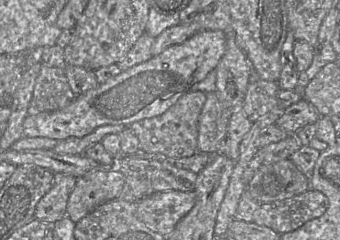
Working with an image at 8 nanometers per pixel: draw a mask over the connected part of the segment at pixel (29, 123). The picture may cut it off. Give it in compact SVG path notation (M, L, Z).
M202 30L185 42L165 49L146 62L135 65L81 95L67 107L53 112L28 114L23 122L23 136L64 140L83 137L103 125L129 126L167 111L191 87L215 70L225 53L226 35L222 31Z

